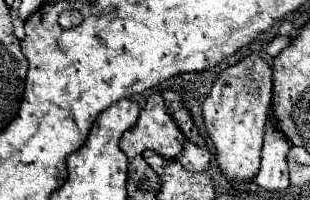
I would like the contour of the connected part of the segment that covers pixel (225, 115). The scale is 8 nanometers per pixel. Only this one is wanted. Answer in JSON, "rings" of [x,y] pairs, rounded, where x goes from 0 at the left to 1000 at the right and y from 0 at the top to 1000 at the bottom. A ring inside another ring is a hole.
{"rings":[[[806,270],[723,350],[658,500],[658,620],[690,710],[697,810],[748,900],[813,900],[839,840],[852,620],[877,510],[877,330],[832,270]]]}

